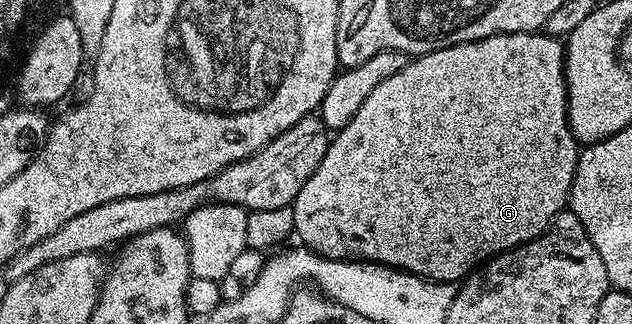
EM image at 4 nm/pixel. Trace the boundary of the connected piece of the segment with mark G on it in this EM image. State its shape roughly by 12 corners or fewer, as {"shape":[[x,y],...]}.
{"shape":[[565,49],[410,58],[291,205],[456,284],[569,202]]}

